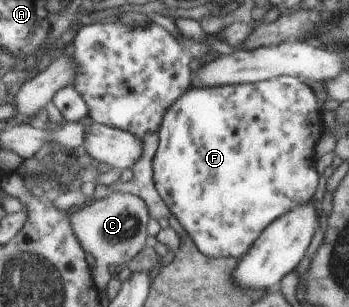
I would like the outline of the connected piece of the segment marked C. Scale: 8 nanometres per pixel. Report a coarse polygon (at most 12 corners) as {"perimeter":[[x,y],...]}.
{"perimeter":[[110,192],[71,214],[84,252],[122,268],[147,244],[151,212]]}

